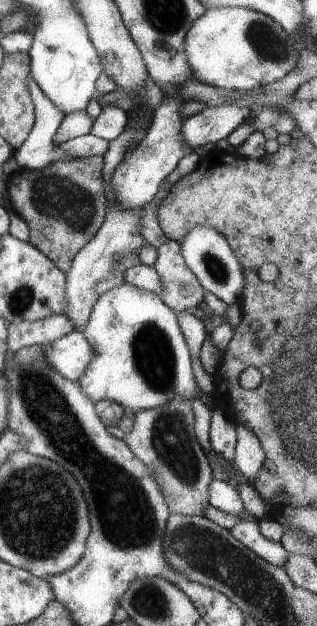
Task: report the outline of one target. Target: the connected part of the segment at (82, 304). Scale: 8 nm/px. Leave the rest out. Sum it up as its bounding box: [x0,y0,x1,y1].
[63,199,146,331]

